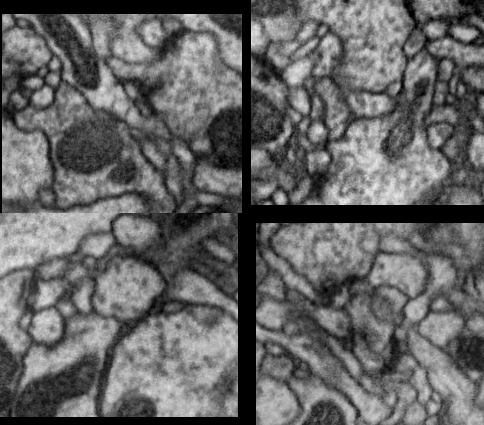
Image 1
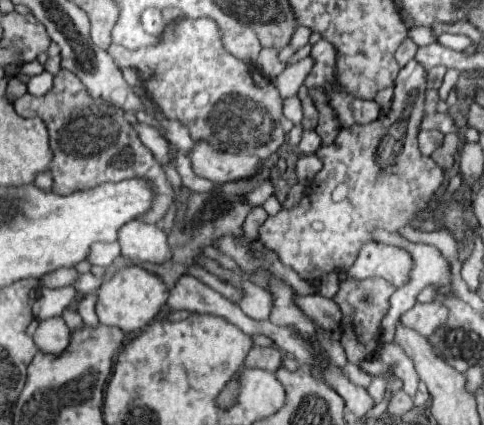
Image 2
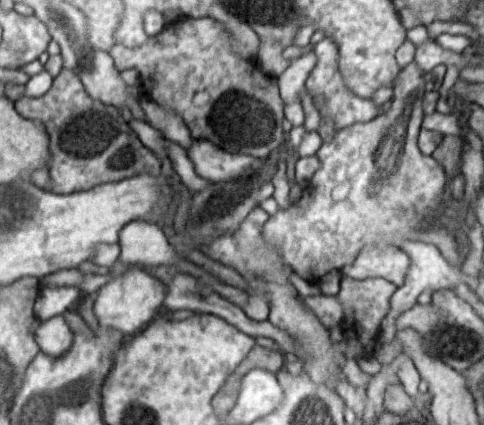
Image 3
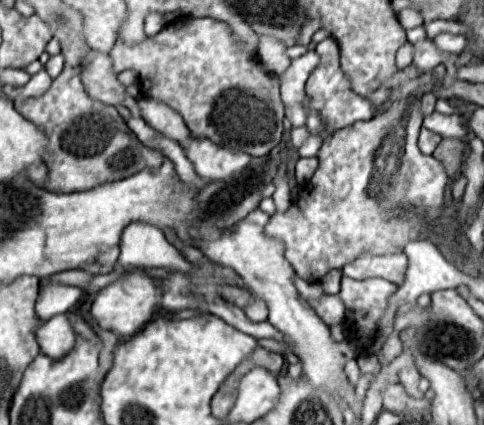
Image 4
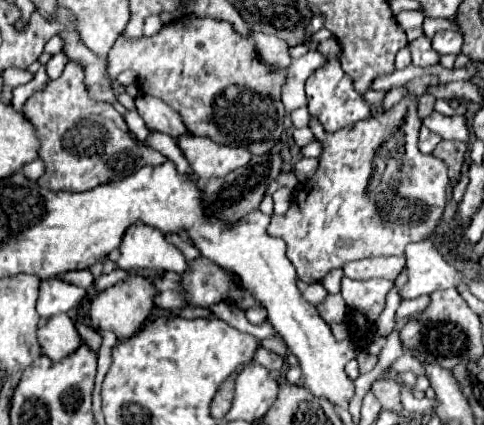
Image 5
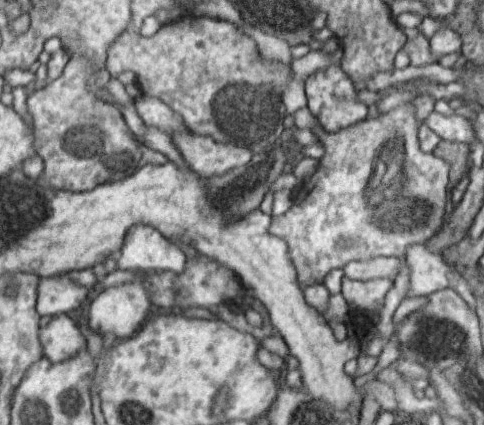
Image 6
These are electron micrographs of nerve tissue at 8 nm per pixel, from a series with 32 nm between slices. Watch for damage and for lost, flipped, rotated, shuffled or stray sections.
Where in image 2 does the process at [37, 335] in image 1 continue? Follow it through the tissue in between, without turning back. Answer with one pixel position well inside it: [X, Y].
[53, 336]

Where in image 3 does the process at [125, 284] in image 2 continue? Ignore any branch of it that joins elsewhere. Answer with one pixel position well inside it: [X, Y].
[128, 303]

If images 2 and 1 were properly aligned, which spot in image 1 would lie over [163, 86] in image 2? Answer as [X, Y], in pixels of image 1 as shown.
[164, 100]

